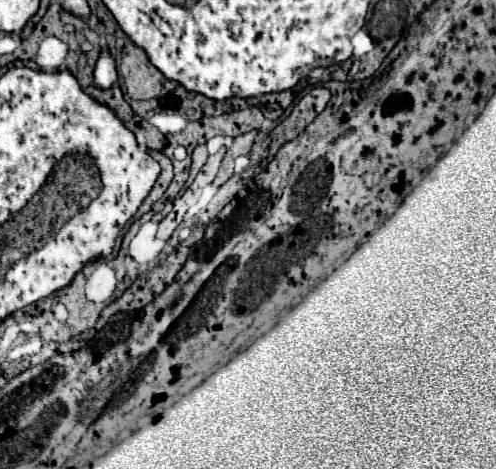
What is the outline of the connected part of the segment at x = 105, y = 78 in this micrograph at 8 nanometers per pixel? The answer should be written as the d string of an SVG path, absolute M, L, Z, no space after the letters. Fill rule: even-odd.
M102 47L100 51L100 59L96 63L96 69L94 69L94 81L98 87L106 89L110 85L114 85L118 79L118 73L116 73L116 61L110 53L108 47Z

